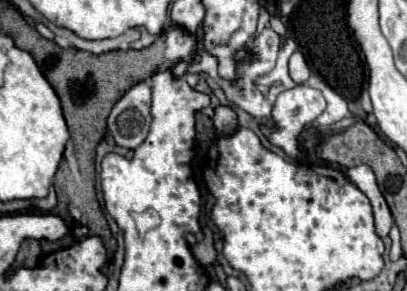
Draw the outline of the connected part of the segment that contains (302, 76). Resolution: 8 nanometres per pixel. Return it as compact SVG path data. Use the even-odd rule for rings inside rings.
M299 51L293 53L293 57L289 61L289 73L291 73L291 79L295 83L303 83L309 79L309 67L307 67L307 63Z

